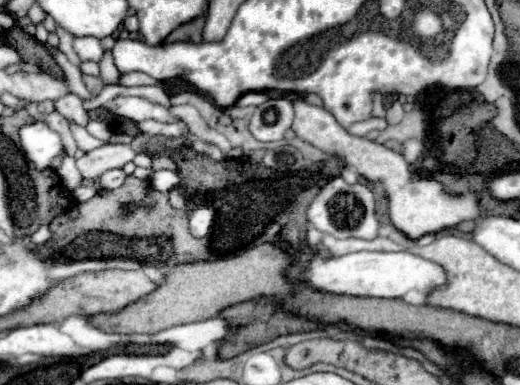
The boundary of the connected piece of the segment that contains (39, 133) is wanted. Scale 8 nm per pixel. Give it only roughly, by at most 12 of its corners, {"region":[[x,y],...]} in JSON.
{"region":[[36,120],[20,130],[26,158],[36,168],[50,168],[64,148],[46,122]]}

